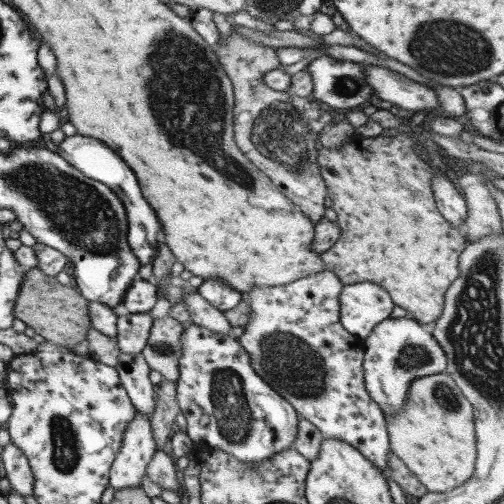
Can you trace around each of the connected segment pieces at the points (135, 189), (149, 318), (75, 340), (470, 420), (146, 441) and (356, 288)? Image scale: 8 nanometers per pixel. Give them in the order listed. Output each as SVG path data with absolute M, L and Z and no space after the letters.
M78 133L65 137L64 141L60 142L56 148L57 154L77 168L84 176L105 184L112 192L116 193L126 209L129 226L128 244L142 265L154 262L157 244L163 237L161 222L149 202L143 197L143 194L140 194L138 180L136 180L134 172L126 166L126 162L106 144L102 144L100 140L94 140Z
M152 311L117 317L117 341L122 353L136 354L146 346L154 322Z
M38 267L25 270L24 280L21 283L18 298L15 300L15 318L20 318L27 326L34 328L35 334L40 334L46 341L63 347L70 348L87 340L88 329L92 327L88 301L73 284L63 286L56 277L45 275Z
M436 373L412 381L403 407L393 415L386 415L385 419L391 451L403 460L427 492L450 492L473 475L477 442L472 404L462 396L448 373Z
M136 412L130 426L124 431L122 444L109 470L110 487L114 492L124 488L142 488L142 476L147 472L148 463L158 450L152 434L151 416Z
M372 282L344 285L339 299L342 326L363 339L379 322L390 317L395 307L389 292Z

